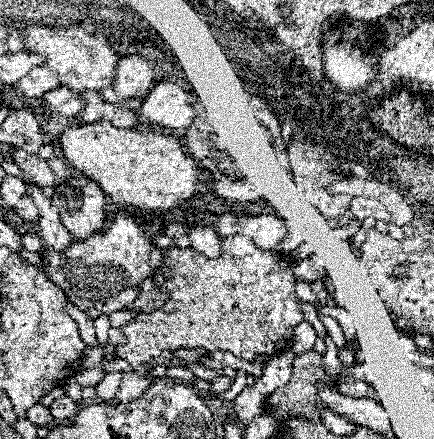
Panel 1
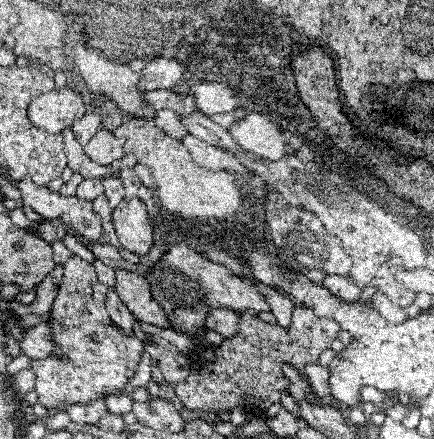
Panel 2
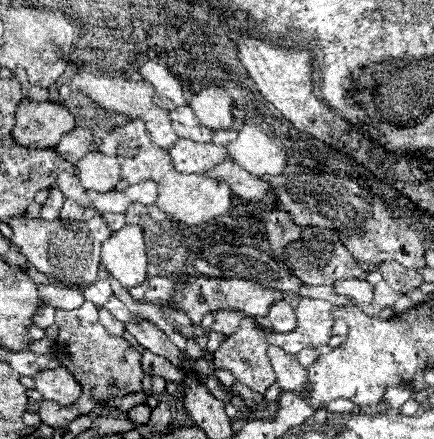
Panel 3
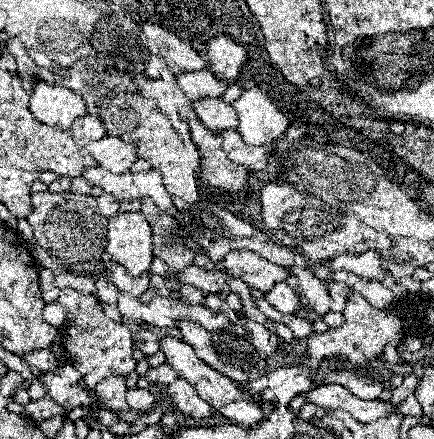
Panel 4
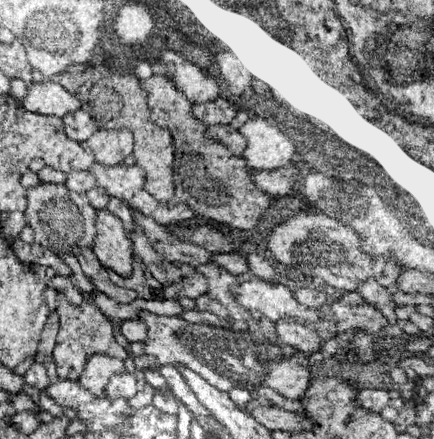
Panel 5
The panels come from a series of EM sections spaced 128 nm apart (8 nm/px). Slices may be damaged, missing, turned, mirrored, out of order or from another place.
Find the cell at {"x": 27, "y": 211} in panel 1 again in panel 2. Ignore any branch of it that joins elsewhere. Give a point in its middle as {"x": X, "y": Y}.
{"x": 101, "y": 207}

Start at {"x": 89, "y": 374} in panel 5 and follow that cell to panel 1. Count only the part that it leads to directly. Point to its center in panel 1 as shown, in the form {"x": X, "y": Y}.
{"x": 41, "y": 416}

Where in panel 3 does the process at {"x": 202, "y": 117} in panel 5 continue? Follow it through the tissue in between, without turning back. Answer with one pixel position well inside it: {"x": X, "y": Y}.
{"x": 185, "y": 125}

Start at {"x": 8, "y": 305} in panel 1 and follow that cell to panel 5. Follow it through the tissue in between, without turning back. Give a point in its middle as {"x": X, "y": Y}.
{"x": 84, "y": 331}

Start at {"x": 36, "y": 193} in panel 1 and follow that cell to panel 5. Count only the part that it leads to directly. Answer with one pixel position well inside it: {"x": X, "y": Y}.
{"x": 254, "y": 438}

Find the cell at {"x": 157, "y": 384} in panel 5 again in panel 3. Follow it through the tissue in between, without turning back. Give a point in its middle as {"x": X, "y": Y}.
{"x": 211, "y": 414}

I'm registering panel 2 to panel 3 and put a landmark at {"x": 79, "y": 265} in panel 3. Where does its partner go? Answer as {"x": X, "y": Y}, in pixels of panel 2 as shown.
{"x": 91, "y": 230}

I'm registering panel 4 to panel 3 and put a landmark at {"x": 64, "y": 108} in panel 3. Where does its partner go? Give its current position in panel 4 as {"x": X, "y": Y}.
{"x": 69, "y": 95}

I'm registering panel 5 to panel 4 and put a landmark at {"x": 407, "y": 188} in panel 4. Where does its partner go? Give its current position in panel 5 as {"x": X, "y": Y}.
{"x": 401, "y": 217}

